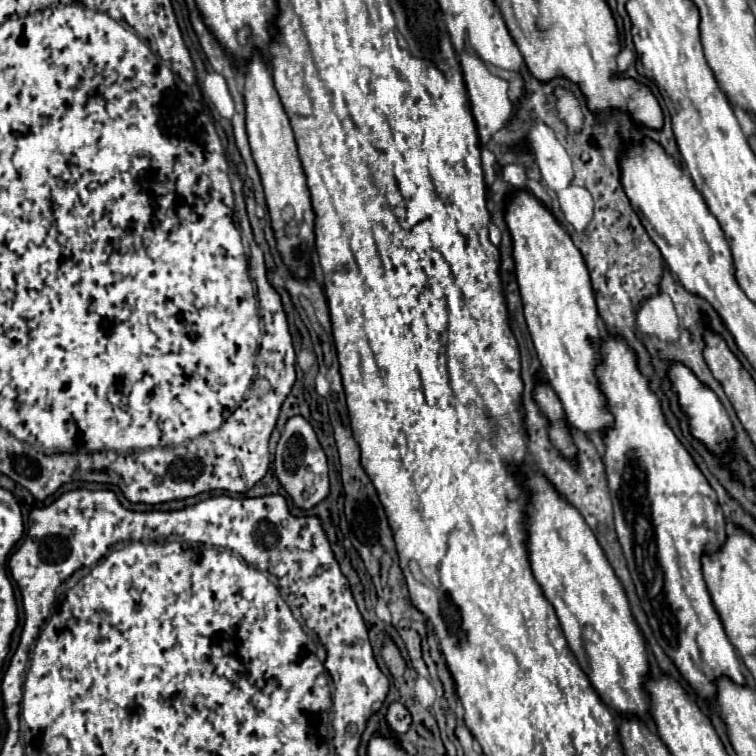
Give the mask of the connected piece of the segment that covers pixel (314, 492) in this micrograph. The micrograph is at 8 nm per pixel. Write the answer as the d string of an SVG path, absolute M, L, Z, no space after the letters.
M301 416L291 418L281 434L281 440L279 440L277 452L275 452L275 474L277 474L283 490L291 496L293 504L301 510L311 510L329 496L327 456L319 444L317 434L313 432L311 424Z

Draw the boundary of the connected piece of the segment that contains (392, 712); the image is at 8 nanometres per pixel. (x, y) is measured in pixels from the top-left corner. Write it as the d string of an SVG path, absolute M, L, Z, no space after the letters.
M399 702L389 704L387 714L385 714L385 720L387 720L389 730L395 732L395 734L405 734L409 730L409 726L411 726L411 714Z

